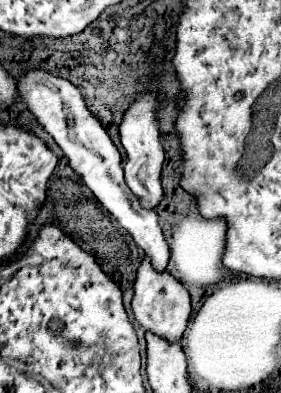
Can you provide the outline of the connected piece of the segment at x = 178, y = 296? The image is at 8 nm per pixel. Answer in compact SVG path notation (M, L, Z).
M144 258L138 268L138 278L134 282L134 298L132 298L134 318L144 326L146 332L152 332L168 342L178 342L188 326L190 318L190 296L188 290L168 272L156 272L150 264L150 258Z

